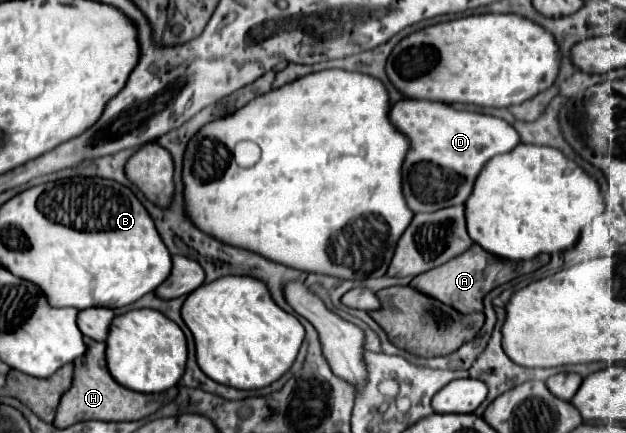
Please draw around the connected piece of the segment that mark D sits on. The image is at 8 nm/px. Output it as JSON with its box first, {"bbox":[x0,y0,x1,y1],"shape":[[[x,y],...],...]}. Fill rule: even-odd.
{"bbox":[390,98,520,212],"shape":[[[404,98],[392,104],[390,120],[412,142],[402,166],[402,190],[412,212],[434,212],[464,204],[486,162],[520,144],[514,126],[502,118],[456,110],[442,102]]]}

